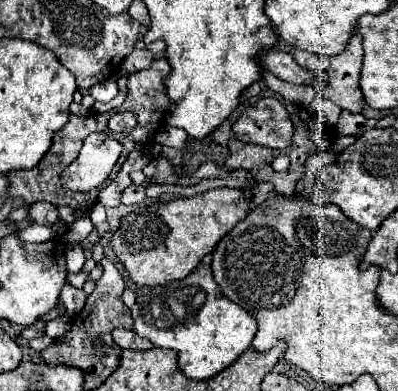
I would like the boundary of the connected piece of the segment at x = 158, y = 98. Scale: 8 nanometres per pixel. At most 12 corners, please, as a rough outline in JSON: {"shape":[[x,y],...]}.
{"shape":[[168,61],[128,75],[128,99],[138,125],[118,135],[124,145],[108,185],[132,149],[158,131],[172,101],[166,97]]}

